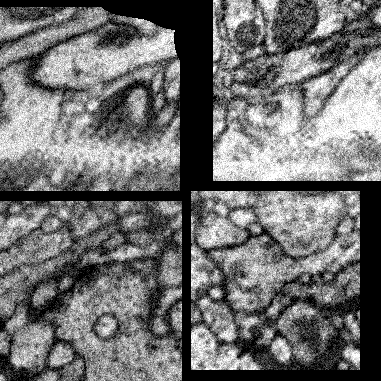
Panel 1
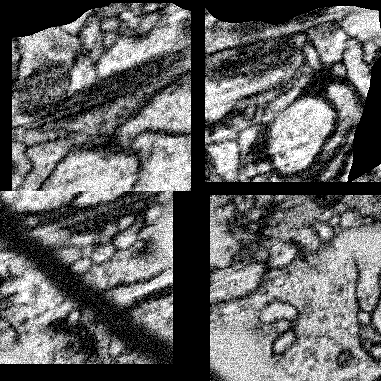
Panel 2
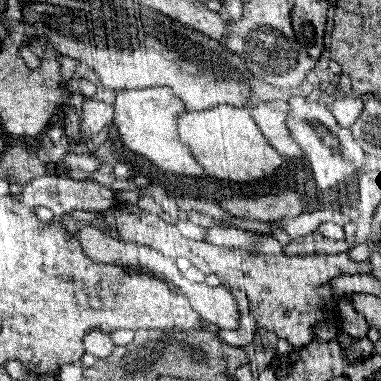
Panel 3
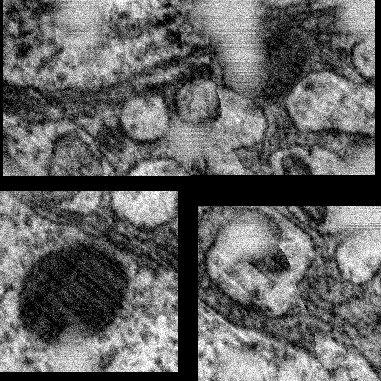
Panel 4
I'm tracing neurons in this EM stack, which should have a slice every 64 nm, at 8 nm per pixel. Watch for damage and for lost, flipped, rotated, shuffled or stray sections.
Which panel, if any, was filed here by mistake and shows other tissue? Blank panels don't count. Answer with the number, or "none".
4

